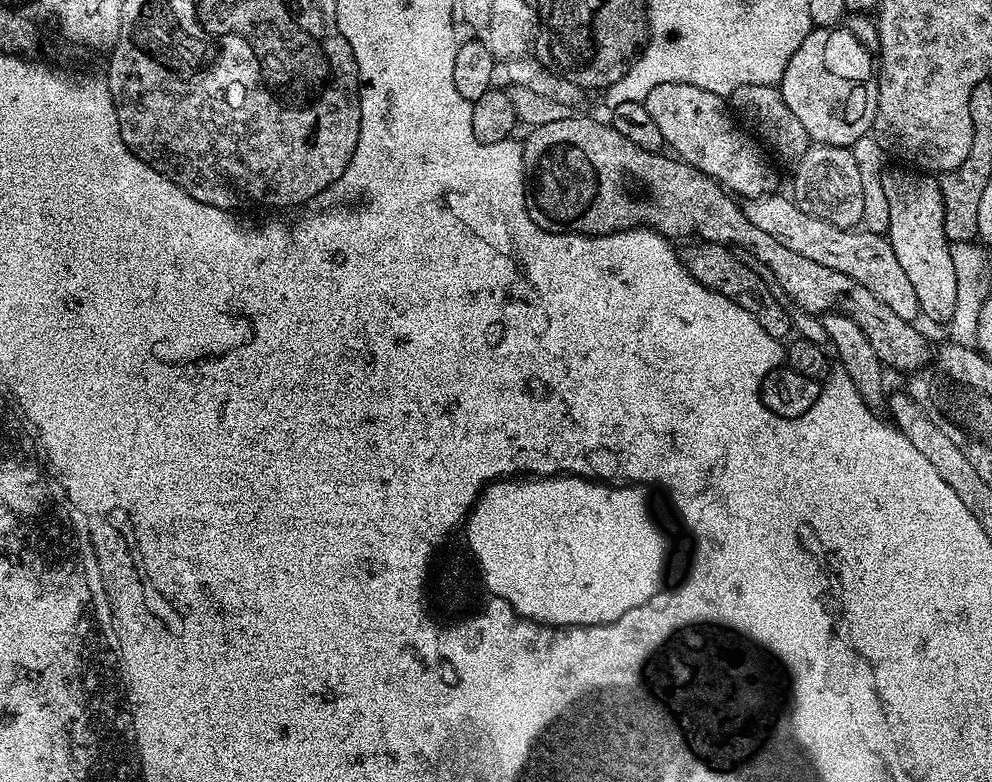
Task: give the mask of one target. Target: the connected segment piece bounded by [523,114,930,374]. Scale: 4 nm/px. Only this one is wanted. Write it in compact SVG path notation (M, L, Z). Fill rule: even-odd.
M580 114L532 128L528 140L523 141L528 213L542 230L605 236L640 225L669 238L692 238L697 232L701 241L726 244L741 253L749 252L744 254L769 277L772 275L775 287L803 312L840 312L854 318L885 369L911 374L929 363L928 340L915 328L917 325L898 318L898 314L894 314L886 302L874 298L862 282L854 282L854 278L846 278L846 274L838 274L838 270L830 270L830 266L822 266L758 230L758 226L746 218L737 197L694 166L671 155L647 152L634 146L634 142L622 138L611 123L604 121L603 124L600 120L577 115ZM628 180L637 180L644 187L644 196L635 200L627 192Z

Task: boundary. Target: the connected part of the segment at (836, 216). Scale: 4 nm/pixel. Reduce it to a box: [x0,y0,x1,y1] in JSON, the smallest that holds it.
[791,143,862,229]

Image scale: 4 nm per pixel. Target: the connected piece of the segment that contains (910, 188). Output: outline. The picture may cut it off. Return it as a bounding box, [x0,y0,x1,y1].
[882,166,958,325]

